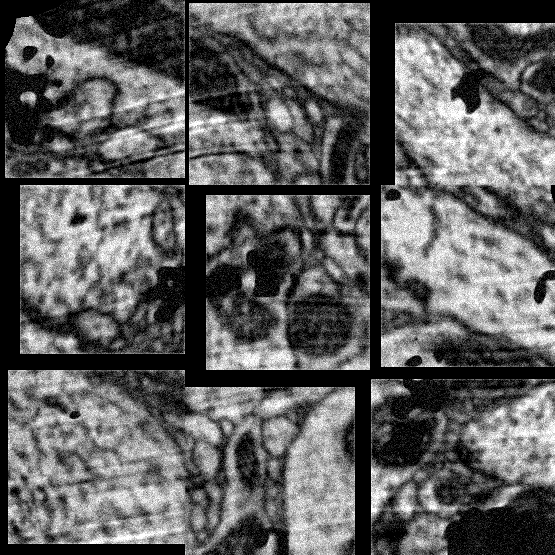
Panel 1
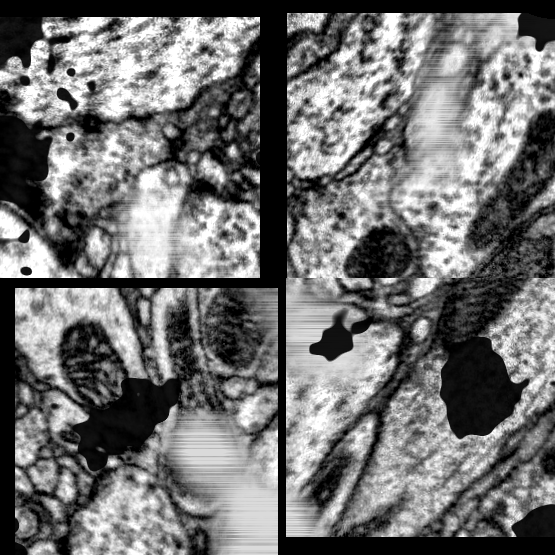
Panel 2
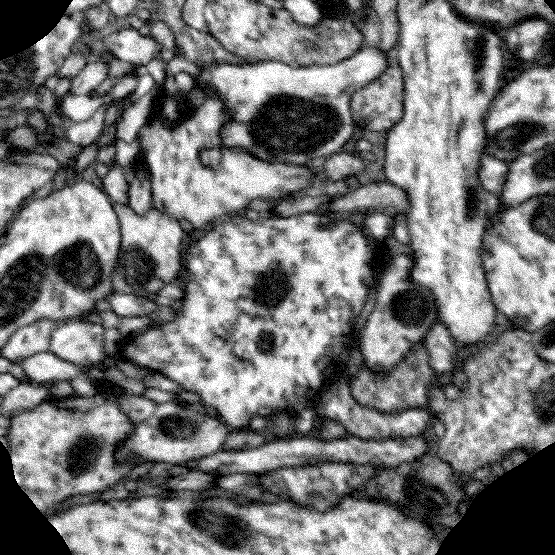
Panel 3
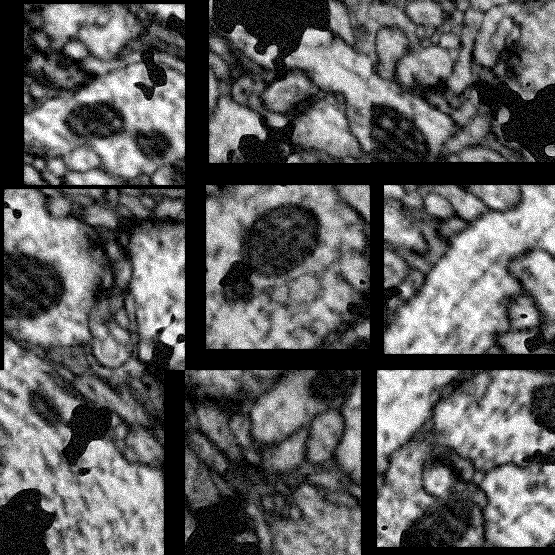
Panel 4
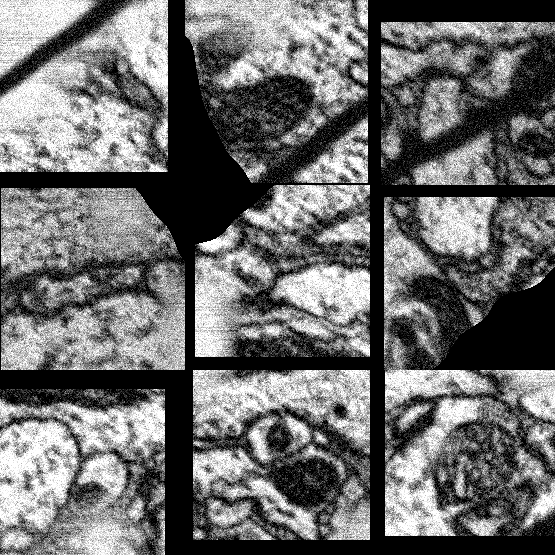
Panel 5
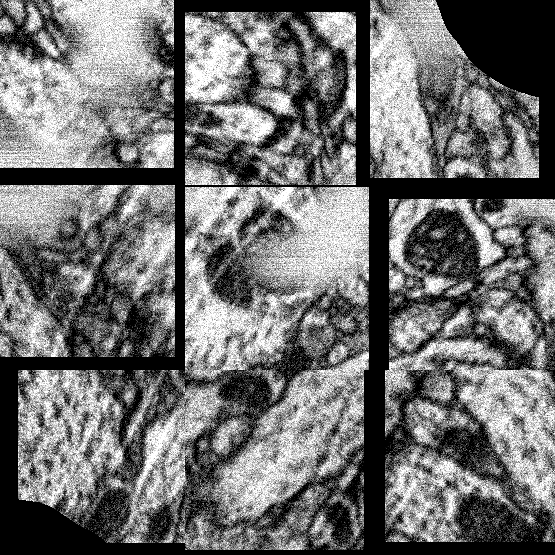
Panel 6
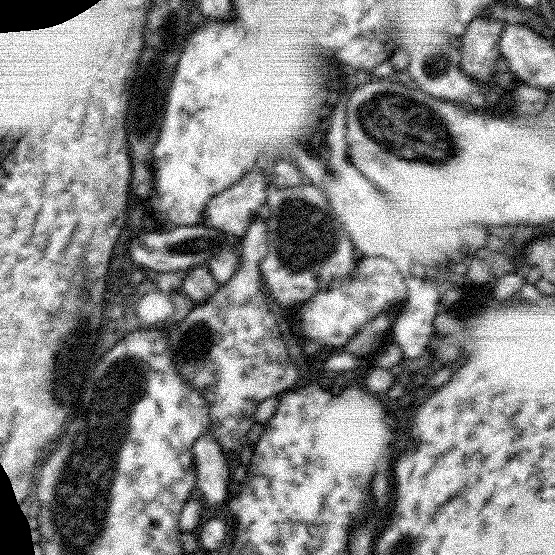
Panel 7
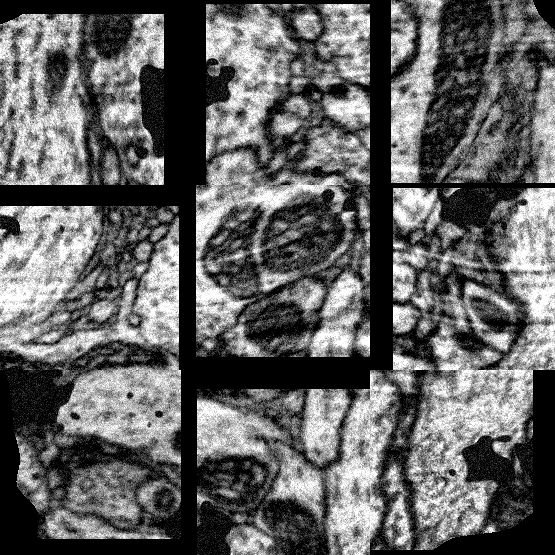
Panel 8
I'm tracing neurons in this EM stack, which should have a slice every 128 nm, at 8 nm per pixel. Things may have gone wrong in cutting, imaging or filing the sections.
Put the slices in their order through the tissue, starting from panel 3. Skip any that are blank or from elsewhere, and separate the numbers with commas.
3, 4, 6, 5, 8, 1, 7, 2

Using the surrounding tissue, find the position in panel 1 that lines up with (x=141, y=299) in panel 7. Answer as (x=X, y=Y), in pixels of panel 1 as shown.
(x=289, y=123)

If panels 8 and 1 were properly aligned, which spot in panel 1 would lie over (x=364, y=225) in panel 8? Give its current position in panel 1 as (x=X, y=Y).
(x=307, y=211)

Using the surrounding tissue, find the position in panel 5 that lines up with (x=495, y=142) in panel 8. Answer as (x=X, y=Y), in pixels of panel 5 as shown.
(x=318, y=298)

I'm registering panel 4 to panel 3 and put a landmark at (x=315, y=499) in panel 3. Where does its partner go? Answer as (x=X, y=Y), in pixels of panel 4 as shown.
(x=132, y=454)

